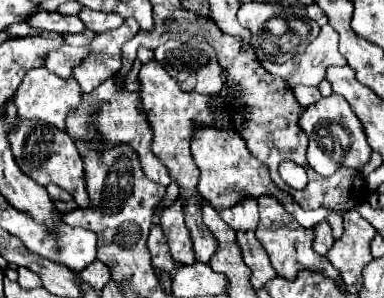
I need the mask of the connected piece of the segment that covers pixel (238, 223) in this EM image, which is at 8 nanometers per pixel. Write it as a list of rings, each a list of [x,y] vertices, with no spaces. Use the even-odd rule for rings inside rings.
[[[244,199],[237,205],[219,211],[221,219],[235,231],[255,231],[259,222],[258,203],[256,199]]]

